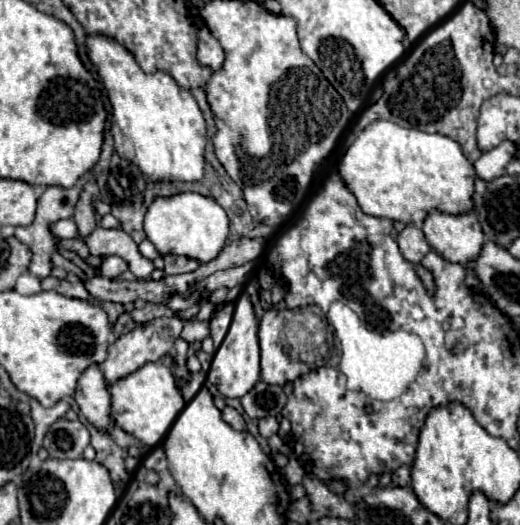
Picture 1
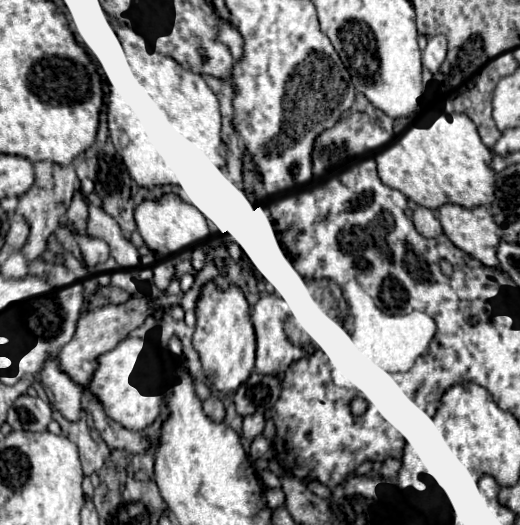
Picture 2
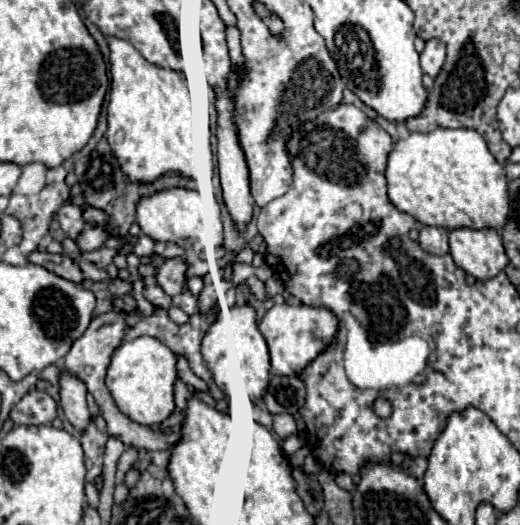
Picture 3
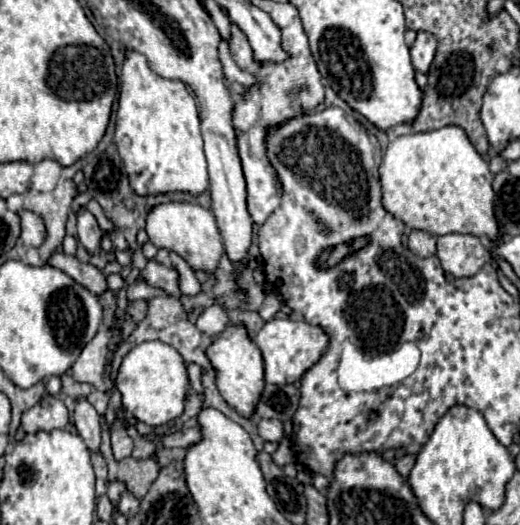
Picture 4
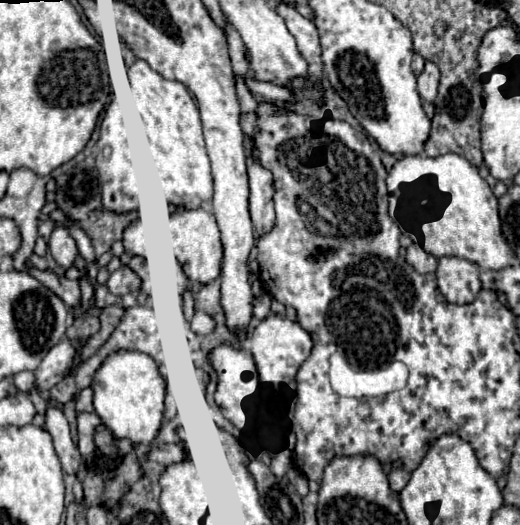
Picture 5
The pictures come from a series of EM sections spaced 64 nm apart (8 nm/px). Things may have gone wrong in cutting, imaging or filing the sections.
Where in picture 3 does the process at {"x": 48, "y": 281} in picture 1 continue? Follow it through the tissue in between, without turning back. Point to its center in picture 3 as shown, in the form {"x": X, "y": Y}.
{"x": 62, "y": 266}

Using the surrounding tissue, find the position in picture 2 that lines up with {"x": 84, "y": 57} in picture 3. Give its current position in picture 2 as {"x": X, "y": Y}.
{"x": 80, "y": 64}

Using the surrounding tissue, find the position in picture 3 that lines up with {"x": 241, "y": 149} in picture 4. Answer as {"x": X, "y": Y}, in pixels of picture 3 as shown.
{"x": 251, "y": 141}

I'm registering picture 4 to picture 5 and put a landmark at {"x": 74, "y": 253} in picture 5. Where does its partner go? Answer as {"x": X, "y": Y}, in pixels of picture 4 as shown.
{"x": 104, "y": 248}

